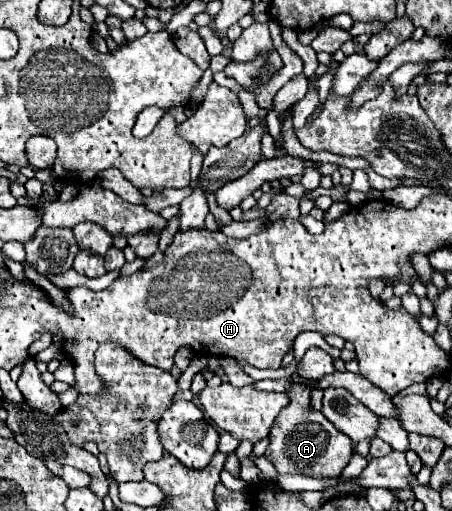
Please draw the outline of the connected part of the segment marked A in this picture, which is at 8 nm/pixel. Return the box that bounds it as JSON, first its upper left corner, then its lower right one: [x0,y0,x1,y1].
[266,385,354,477]

